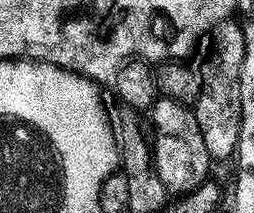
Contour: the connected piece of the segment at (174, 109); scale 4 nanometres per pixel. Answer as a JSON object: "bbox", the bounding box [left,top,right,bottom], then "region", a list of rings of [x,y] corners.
{"bbox":[152,97,211,193],"region":[[[161,97],[153,104],[152,115],[153,164],[166,192],[184,193],[206,182],[210,178],[211,160],[207,153],[207,145],[203,145],[203,133],[199,129],[199,121],[193,115],[192,106]]]}

